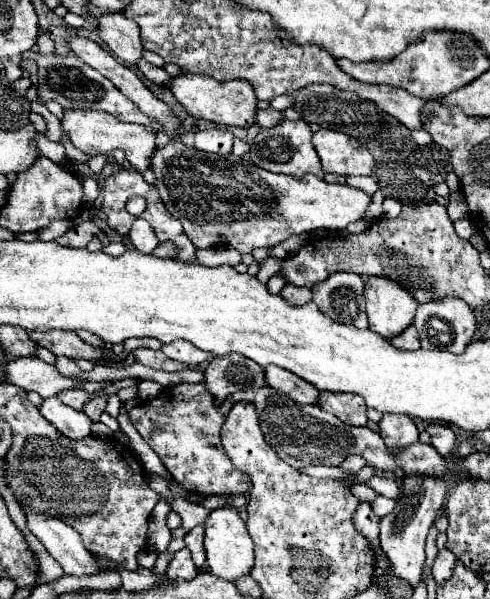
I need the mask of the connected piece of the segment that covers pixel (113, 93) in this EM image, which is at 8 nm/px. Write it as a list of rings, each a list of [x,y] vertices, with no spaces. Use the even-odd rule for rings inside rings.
[[[25,52],[29,58],[33,58],[39,66],[39,102],[55,100],[65,110],[99,110],[113,116],[119,116],[121,122],[137,122],[145,124],[149,130],[159,132],[157,124],[153,120],[147,120],[147,116],[131,102],[127,100],[105,76],[101,76],[95,68],[81,62],[77,56],[37,56],[35,52]]]

